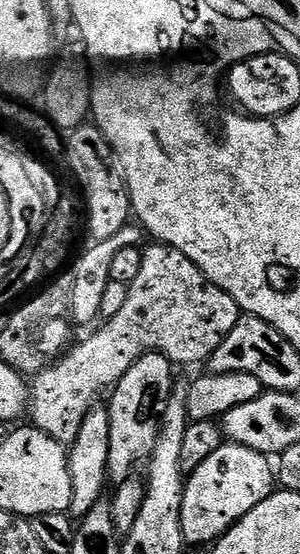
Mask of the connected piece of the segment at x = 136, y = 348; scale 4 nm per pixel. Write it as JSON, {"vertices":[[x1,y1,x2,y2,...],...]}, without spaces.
{"vertices":[[153,244,150,250,143,253,143,264,139,267,139,276,129,283,127,300,123,308,116,316,107,319,109,330,105,326,98,325,90,338,85,338,77,347,66,349,65,353,43,372,39,372,29,386,29,401,27,414,32,425,38,430,47,432,55,440,63,444,73,443,83,425,83,420,89,410,98,405,101,390,112,391,119,380,145,354,162,354,174,364,189,366,192,362,208,363,209,357,223,344,227,332,235,328,235,324,241,319,242,309,233,297,223,288,219,288,211,282,208,276,196,266,183,252,164,244]]}

